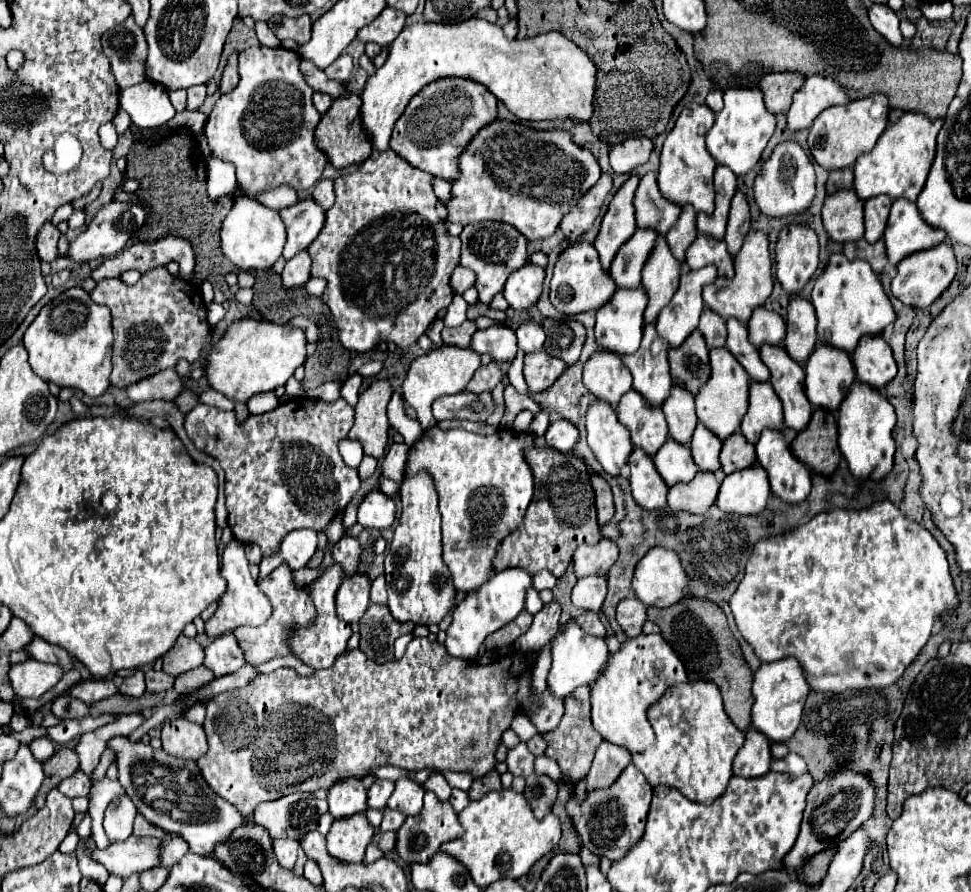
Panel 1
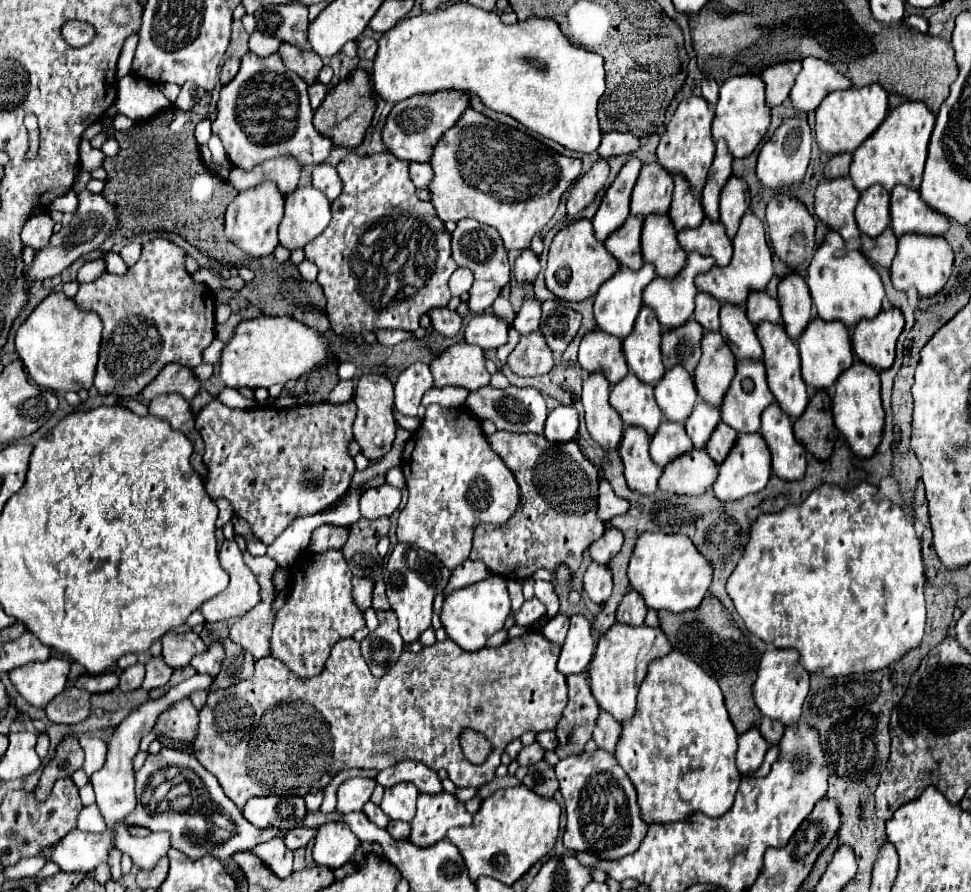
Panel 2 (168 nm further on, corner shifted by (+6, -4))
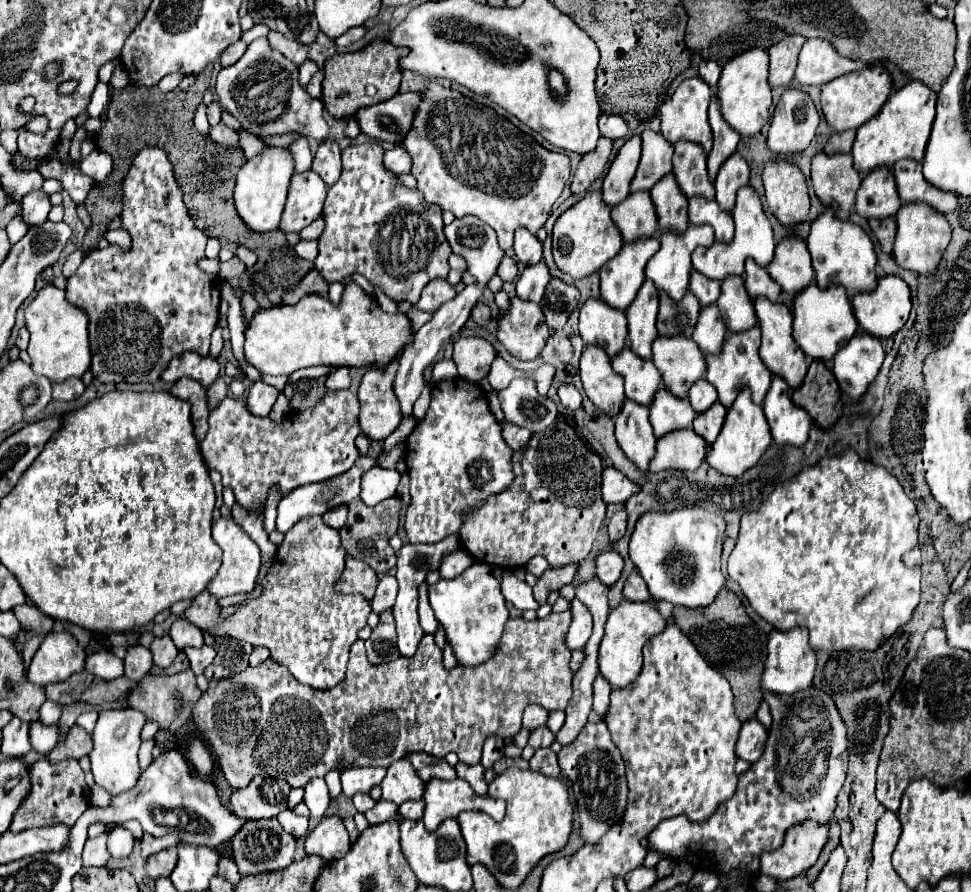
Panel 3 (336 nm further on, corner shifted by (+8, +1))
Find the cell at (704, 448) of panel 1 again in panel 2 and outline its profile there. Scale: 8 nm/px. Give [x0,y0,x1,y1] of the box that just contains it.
[685,401,721,447]

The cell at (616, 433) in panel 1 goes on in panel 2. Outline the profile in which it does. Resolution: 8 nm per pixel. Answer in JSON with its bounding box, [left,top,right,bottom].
[581,373,623,449]

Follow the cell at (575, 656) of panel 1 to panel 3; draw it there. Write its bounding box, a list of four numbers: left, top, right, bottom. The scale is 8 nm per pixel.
[565,598,591,652]

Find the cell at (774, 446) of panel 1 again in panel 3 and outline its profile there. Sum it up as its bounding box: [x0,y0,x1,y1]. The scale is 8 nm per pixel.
[763,376,811,446]

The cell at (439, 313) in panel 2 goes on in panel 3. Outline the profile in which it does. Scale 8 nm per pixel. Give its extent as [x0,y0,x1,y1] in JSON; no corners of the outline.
[417,280,455,314]

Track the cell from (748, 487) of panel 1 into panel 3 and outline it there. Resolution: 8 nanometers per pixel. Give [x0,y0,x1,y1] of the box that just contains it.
[707,388,771,478]

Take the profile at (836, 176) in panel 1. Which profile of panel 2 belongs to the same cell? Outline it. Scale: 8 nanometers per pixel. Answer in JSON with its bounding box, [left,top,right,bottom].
[825,153,851,179]

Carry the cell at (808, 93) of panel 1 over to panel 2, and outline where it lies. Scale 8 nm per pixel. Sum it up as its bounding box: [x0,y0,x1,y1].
[789,57,851,111]

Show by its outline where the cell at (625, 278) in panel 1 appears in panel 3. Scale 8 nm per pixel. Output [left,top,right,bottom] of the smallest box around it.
[611,192,657,244]

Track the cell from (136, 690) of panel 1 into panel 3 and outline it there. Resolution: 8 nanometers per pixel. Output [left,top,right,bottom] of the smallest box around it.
[125,646,151,682]

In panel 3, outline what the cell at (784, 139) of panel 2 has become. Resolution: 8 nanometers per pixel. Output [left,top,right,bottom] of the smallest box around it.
[767,90,819,158]

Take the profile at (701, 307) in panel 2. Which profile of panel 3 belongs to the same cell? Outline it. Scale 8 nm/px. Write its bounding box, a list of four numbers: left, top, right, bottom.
[689,270,721,306]

